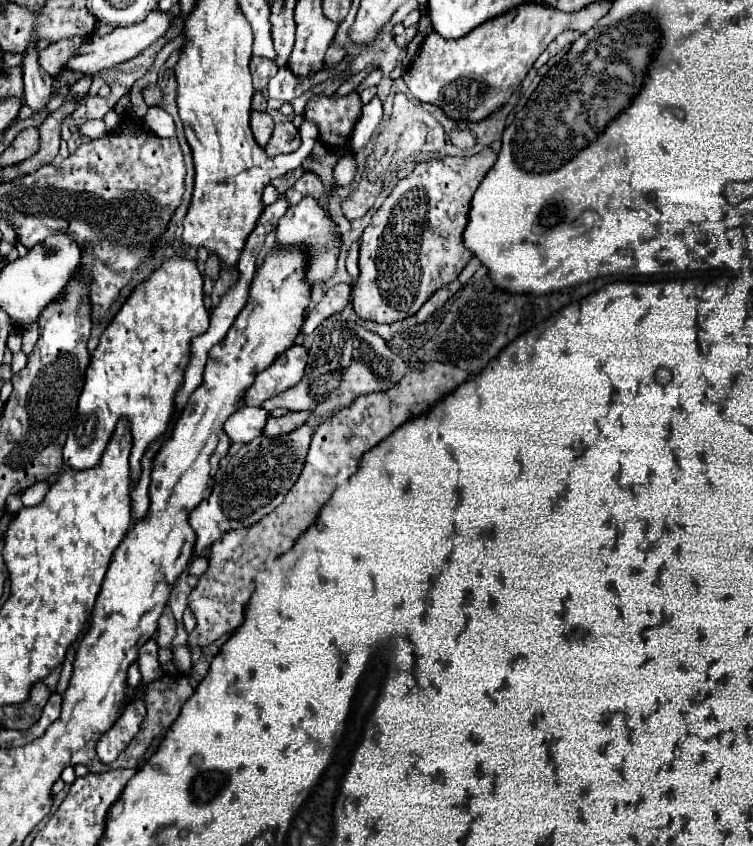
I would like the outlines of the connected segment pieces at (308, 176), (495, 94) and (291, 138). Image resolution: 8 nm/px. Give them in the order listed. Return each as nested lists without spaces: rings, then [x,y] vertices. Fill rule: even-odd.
[[[305,172],[305,174],[285,192],[285,196],[289,198],[291,204],[301,202],[301,198],[305,198],[307,194],[311,194],[315,200],[319,200],[321,196],[327,194],[325,188],[323,188],[323,184],[321,184],[321,180],[319,180],[315,174],[311,174],[311,172]]]
[[[525,2],[519,10],[501,14],[501,18],[491,18],[477,30],[465,34],[465,38],[447,40],[437,36],[437,32],[431,32],[425,36],[419,54],[407,66],[403,80],[417,100],[437,104],[449,118],[479,122],[509,100],[533,62],[557,34],[565,30],[587,32],[609,12],[609,8],[611,2],[593,2],[593,6],[587,6],[577,14],[561,14],[559,10],[553,10],[553,6]],[[477,80],[483,82],[485,90],[477,90]]]
[[[287,120],[281,124],[275,124],[273,136],[269,138],[269,144],[265,148],[265,152],[269,156],[277,156],[277,154],[289,154],[293,150],[297,150],[301,146],[301,138],[299,138],[299,130]]]

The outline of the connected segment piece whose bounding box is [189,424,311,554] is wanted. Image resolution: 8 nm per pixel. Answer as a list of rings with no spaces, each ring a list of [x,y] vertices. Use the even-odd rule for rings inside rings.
[[[307,424],[291,430],[281,438],[255,438],[241,446],[241,450],[229,458],[223,472],[215,478],[213,492],[191,512],[191,528],[197,534],[195,552],[205,552],[215,540],[221,540],[225,532],[235,528],[247,528],[259,522],[265,514],[275,510],[291,486],[297,482],[311,442],[311,428]]]

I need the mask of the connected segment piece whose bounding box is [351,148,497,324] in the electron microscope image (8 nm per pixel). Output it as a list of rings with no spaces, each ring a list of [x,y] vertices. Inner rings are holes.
[[[491,148],[471,158],[429,158],[397,182],[361,234],[361,274],[353,284],[351,304],[363,320],[381,324],[405,320],[417,314],[435,290],[457,280],[473,258],[463,244],[471,198],[495,160],[497,154]]]

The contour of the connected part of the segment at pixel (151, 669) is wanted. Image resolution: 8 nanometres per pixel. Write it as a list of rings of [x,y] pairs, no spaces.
[[[151,638],[147,640],[141,648],[139,648],[139,672],[141,672],[141,682],[139,682],[139,692],[143,692],[143,688],[149,682],[155,682],[163,676],[163,672],[159,672],[159,660],[157,660],[157,642]]]

